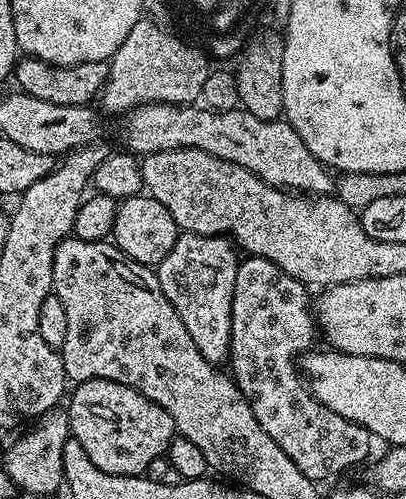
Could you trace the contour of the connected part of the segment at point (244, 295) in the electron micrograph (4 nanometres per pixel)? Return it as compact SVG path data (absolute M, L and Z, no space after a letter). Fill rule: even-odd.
M243 257L238 264L236 288L232 292L232 340L228 366L234 383L248 400L256 420L260 420L260 428L264 428L268 436L272 436L272 440L276 440L276 444L288 452L292 464L296 464L304 476L323 480L329 476L330 469L360 465L370 454L372 435L360 424L344 420L344 416L336 416L332 408L320 404L310 395L295 362L299 355L315 345L316 319L312 313L312 298L306 294L309 294L307 286L288 276L288 272L272 264L272 260Z

